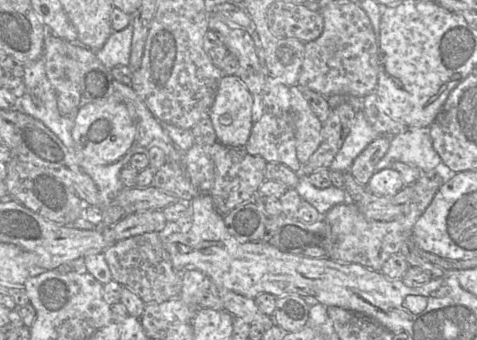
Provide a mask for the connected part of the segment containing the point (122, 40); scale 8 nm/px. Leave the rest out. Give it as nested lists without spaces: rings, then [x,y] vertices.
[[[132,24],[120,31],[113,31],[105,44],[95,51],[96,56],[110,70],[116,65],[129,65],[132,36]]]

